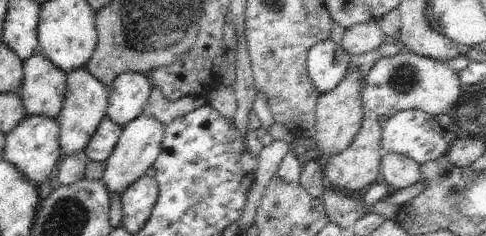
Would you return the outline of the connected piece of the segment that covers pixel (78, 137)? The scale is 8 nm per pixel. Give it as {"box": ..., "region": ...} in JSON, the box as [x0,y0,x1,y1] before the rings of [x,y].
{"box":[59,66,110,157],"region":[[[85,66],[67,74],[67,92],[63,108],[59,113],[59,142],[63,157],[74,155],[86,149],[100,122],[107,116],[107,105],[110,88],[97,80]]]}

